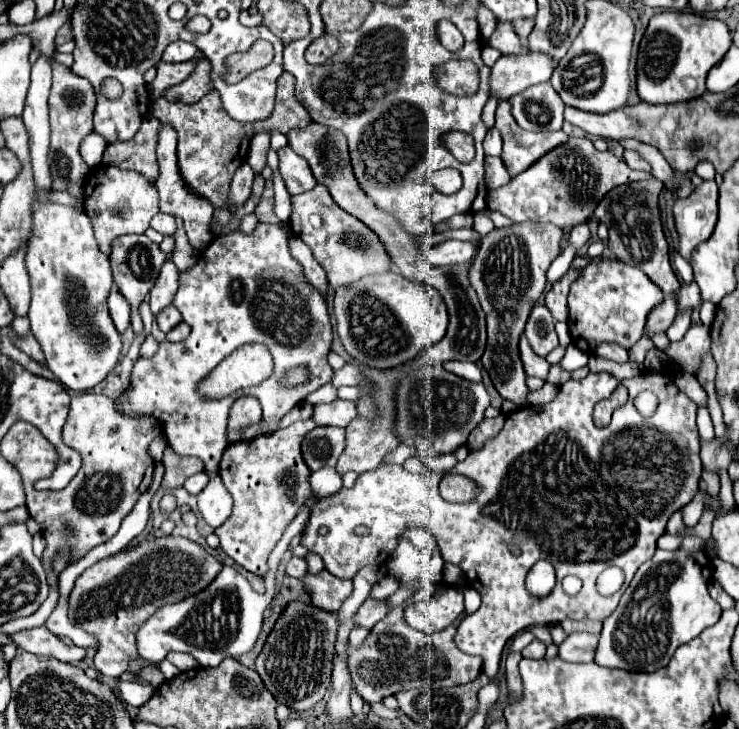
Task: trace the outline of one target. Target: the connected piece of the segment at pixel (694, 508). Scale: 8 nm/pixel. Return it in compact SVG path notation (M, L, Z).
M697 493L697 497L695 497L689 505L685 505L685 507L681 509L685 527L695 527L695 525L697 525L699 517L701 517L701 501L703 501L703 497L701 497L701 493Z

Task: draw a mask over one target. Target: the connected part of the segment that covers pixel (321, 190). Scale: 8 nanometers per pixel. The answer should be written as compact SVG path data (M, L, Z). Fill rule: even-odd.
M315 185L309 193L301 193L291 197L293 211L289 217L291 231L295 237L305 241L317 263L325 269L327 281L333 289L351 285L359 281L361 277L385 273L391 269L391 257L387 255L385 245L381 245L381 239L377 233L373 233L363 221L357 217L351 217L347 211L343 211L329 195L325 185ZM351 235L357 235L357 243L351 241Z

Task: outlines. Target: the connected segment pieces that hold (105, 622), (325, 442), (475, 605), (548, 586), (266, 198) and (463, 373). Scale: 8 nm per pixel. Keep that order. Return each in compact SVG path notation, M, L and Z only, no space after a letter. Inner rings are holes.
M165 535L143 541L127 551L109 555L85 569L69 595L69 619L97 639L95 669L117 679L127 671L129 661L137 659L137 629L161 607L197 595L219 575L221 563L199 543Z
M315 427L303 437L301 453L311 471L325 465L335 467L341 451L345 449L345 429L341 427Z
M466 587L463 591L464 594L464 612L466 615L474 613L481 605L481 597L472 587Z
M537 561L527 575L525 587L527 587L529 595L533 595L537 599L547 597L555 587L555 569L553 569L553 565L549 561Z
M267 183L267 185L265 185L265 191L263 191L263 197L261 197L261 203L259 203L257 209L255 209L257 219L259 219L259 221L265 221L265 223L277 223L277 225L283 225L285 229L289 229L287 223L283 223L283 221L277 219L277 215L275 215L275 211L273 211L273 203L275 203L275 201L273 201L273 185Z
M445 361L443 367L467 381L481 381L481 371L475 363L469 363L469 361Z

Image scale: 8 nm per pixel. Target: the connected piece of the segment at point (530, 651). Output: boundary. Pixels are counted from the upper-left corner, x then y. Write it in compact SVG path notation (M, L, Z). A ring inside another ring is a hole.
M533 639L523 651L521 651L523 657L531 657L531 659L541 659L545 657L545 643L539 641L539 639Z

